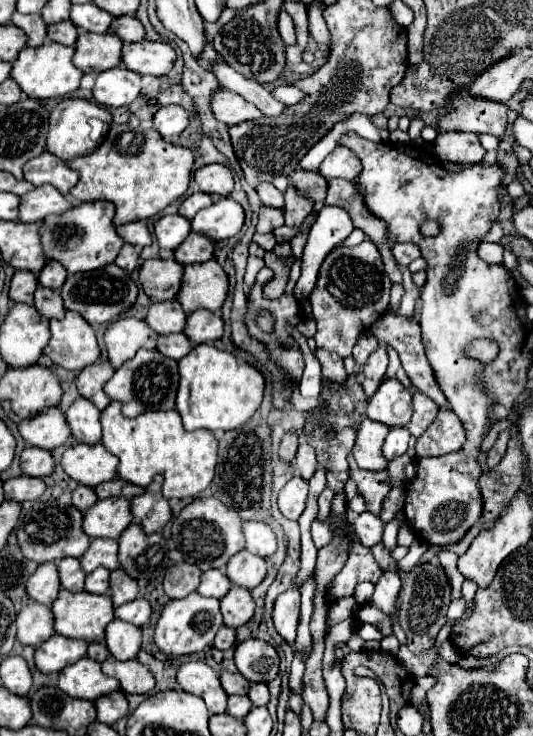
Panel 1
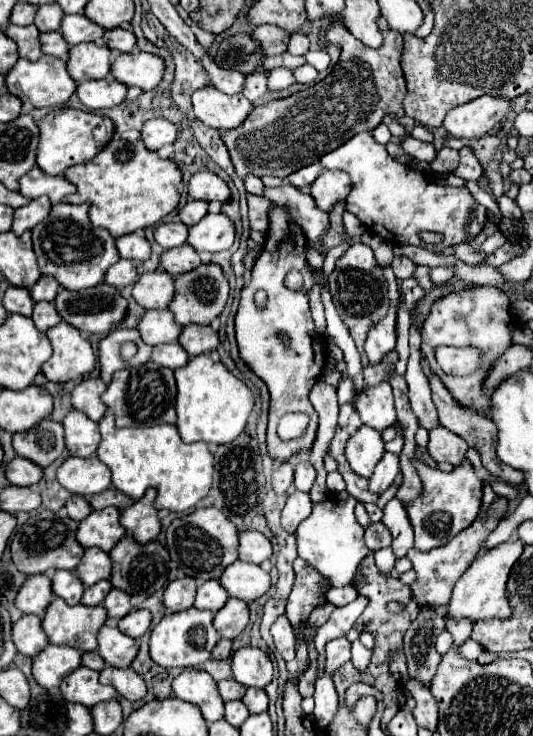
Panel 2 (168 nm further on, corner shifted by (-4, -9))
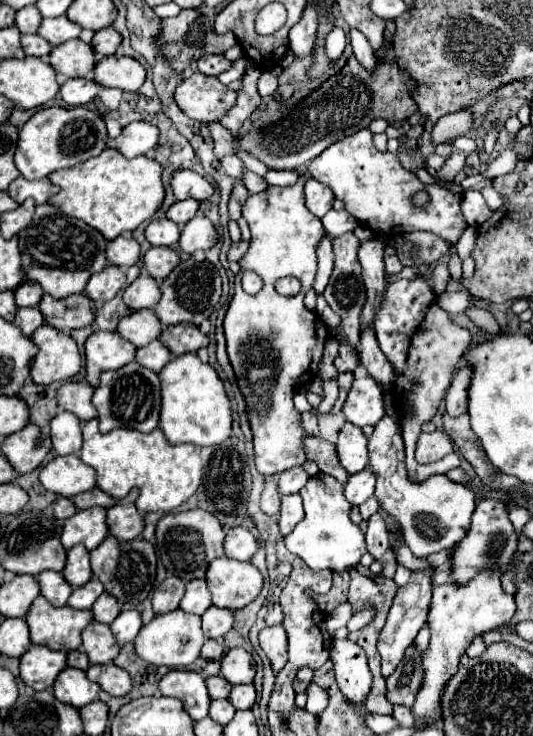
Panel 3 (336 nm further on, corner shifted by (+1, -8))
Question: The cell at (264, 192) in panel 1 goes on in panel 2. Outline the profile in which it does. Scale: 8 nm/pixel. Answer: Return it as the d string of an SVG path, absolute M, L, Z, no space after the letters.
M248 175L248 177L244 179L244 185L246 185L246 191L248 191L248 193L258 195L258 197L264 197L264 183L262 183L258 177Z

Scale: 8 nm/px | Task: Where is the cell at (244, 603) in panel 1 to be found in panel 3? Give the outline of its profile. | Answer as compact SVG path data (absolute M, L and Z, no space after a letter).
M211 606L209 610L205 610L203 618L203 634L205 638L223 638L231 626L233 626L233 612L225 610L225 608L215 608Z

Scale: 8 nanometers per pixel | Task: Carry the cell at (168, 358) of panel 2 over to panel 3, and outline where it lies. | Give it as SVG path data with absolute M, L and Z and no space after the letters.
M153 340L151 344L137 350L135 360L153 372L159 372L171 360L171 352L159 340Z

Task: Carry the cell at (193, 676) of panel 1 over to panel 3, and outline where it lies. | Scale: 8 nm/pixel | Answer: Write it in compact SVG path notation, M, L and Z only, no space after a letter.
M169 670L159 680L159 690L163 696L173 696L183 702L185 712L193 720L201 720L209 712L209 694L205 680L197 672L189 670Z

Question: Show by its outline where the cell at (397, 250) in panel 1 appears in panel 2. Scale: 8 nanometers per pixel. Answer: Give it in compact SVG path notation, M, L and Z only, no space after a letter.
M394 257L392 271L394 271L396 279L410 279L416 271L416 265L408 257Z

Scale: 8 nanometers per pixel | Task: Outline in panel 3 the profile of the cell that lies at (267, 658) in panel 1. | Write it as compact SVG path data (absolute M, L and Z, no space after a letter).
M233 648L221 658L221 676L229 684L251 684L255 676L253 656L243 648Z

